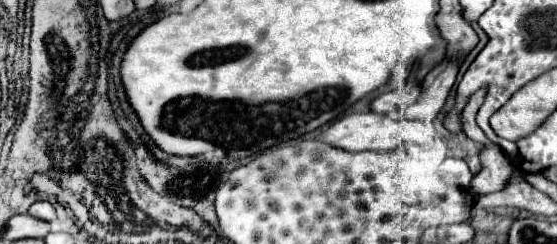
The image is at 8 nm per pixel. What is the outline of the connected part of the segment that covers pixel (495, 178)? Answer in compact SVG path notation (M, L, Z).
M491 143L483 145L483 149L479 151L479 159L481 159L481 171L477 173L477 177L473 177L475 195L501 191L511 179L511 175L517 173L515 167L511 167L507 155L501 153L499 145Z

